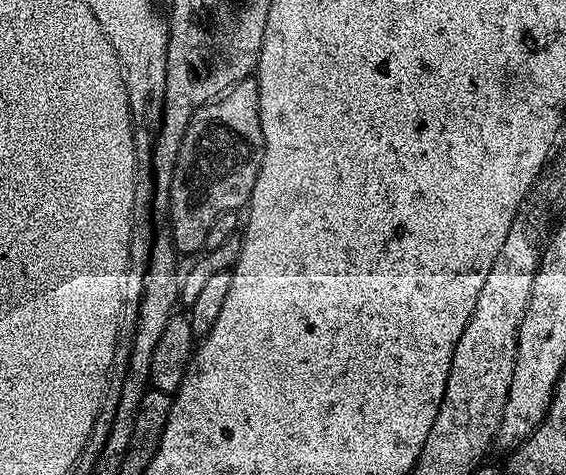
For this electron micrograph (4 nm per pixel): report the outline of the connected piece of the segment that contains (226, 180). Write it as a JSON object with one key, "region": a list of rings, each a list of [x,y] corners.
{"region":[[[250,77],[239,81],[230,91],[219,96],[215,101],[203,105],[191,117],[193,127],[187,125],[179,153],[175,161],[175,173],[171,177],[171,189],[167,196],[169,207],[169,228],[167,234],[182,256],[196,256],[205,247],[207,233],[219,217],[219,213],[240,212],[248,203],[263,165],[265,146],[263,145],[263,125],[259,125],[259,89],[256,78]]]}

